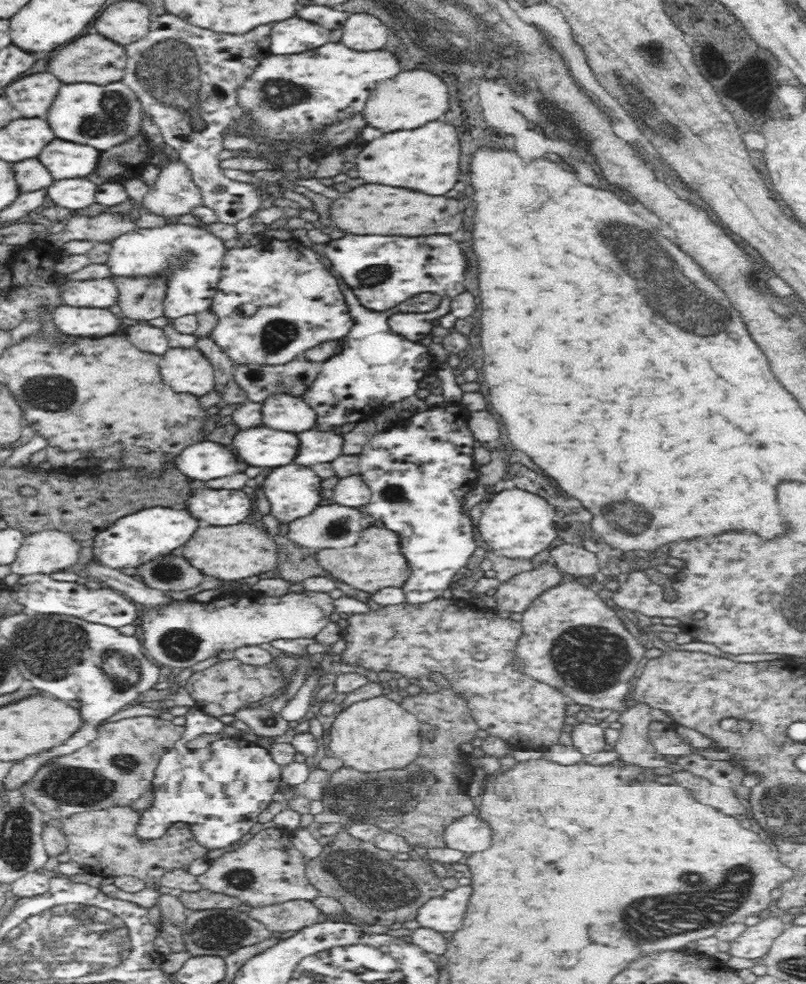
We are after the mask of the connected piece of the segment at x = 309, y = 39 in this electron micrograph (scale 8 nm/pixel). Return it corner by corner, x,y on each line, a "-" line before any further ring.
290,18
272,26
272,46
269,52
284,56
314,50
328,42
328,34
330,32
318,24

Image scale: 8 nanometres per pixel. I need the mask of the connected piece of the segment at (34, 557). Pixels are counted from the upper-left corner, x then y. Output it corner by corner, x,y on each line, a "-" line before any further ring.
42,530
25,536
16,558
9,564
11,572
21,576
36,573
54,574
72,566
77,568
83,544
62,530

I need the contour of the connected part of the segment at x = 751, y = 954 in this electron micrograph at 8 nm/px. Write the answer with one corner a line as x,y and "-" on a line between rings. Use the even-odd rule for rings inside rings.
763,916
762,922
746,926
742,934
731,943
731,956
761,961
772,946
772,942
783,934
788,923
783,918

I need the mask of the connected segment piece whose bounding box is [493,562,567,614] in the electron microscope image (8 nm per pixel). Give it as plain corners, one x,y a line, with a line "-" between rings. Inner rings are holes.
549,562
540,564
538,568
517,574
502,581
496,593
497,610
502,612
522,612
541,592
562,583
567,577
555,569

